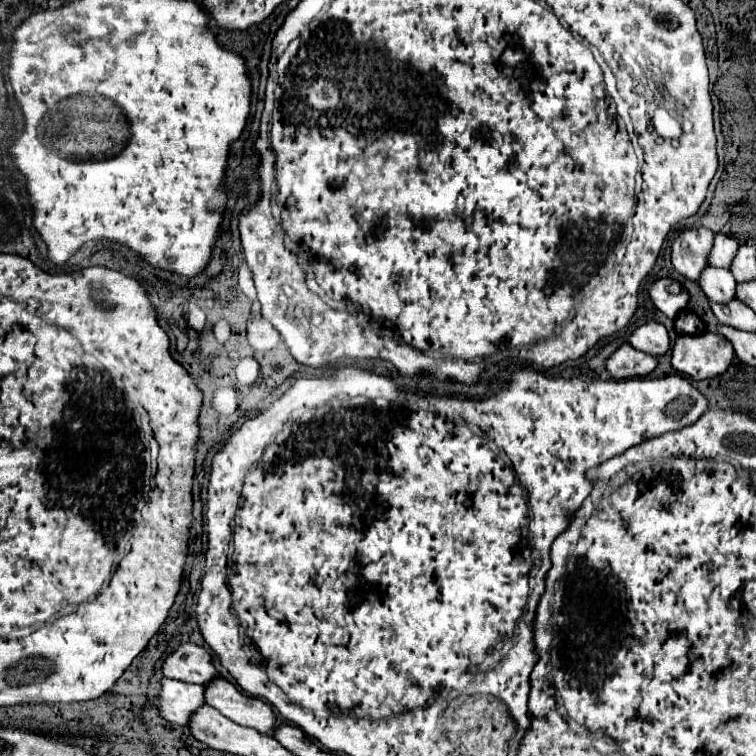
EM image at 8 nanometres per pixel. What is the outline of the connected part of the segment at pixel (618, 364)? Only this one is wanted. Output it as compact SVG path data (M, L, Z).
M623 343L607 361L605 369L613 379L645 377L657 367L657 357L633 349L629 343Z

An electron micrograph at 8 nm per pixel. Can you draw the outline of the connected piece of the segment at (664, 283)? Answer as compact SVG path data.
M657 279L649 289L649 297L653 305L669 319L675 319L689 301L685 287L673 279Z

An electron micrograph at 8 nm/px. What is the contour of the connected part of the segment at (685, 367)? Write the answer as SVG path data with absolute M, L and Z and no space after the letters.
M719 333L679 335L671 353L673 369L693 381L721 375L735 357L731 343Z

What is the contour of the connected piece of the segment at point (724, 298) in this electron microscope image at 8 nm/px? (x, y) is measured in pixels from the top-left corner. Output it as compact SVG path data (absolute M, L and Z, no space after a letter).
M707 267L705 273L697 279L697 285L701 291L715 303L727 303L735 297L735 287L737 281L729 273L729 269L717 269L717 267Z

